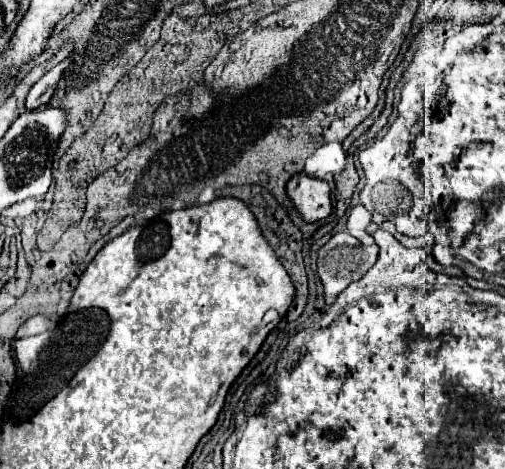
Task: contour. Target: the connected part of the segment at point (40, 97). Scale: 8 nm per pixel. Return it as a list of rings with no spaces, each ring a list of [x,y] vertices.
[[[68,57],[66,61],[62,61],[56,67],[52,67],[42,79],[38,79],[34,83],[34,87],[30,89],[30,93],[26,97],[26,109],[42,107],[42,105],[46,105],[50,101],[50,97],[52,97],[52,93],[56,89],[56,83],[62,79],[62,73],[66,71],[66,67],[70,67],[70,63],[72,63],[72,59]]]

